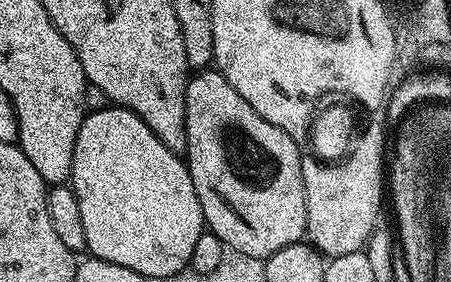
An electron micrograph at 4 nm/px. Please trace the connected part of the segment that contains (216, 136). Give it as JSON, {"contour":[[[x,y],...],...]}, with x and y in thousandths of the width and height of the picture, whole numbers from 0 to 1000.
{"contour":[[[461,238],[435,255],[415,291],[410,323],[410,567],[428,635],[428,677],[446,720],[457,809],[490,848],[497,869],[576,918],[601,911],[623,876],[674,851],[681,823],[676,762],[676,649],[667,621],[674,546],[663,543],[665,504],[652,500],[623,450],[605,450],[499,280],[486,248]]]}

